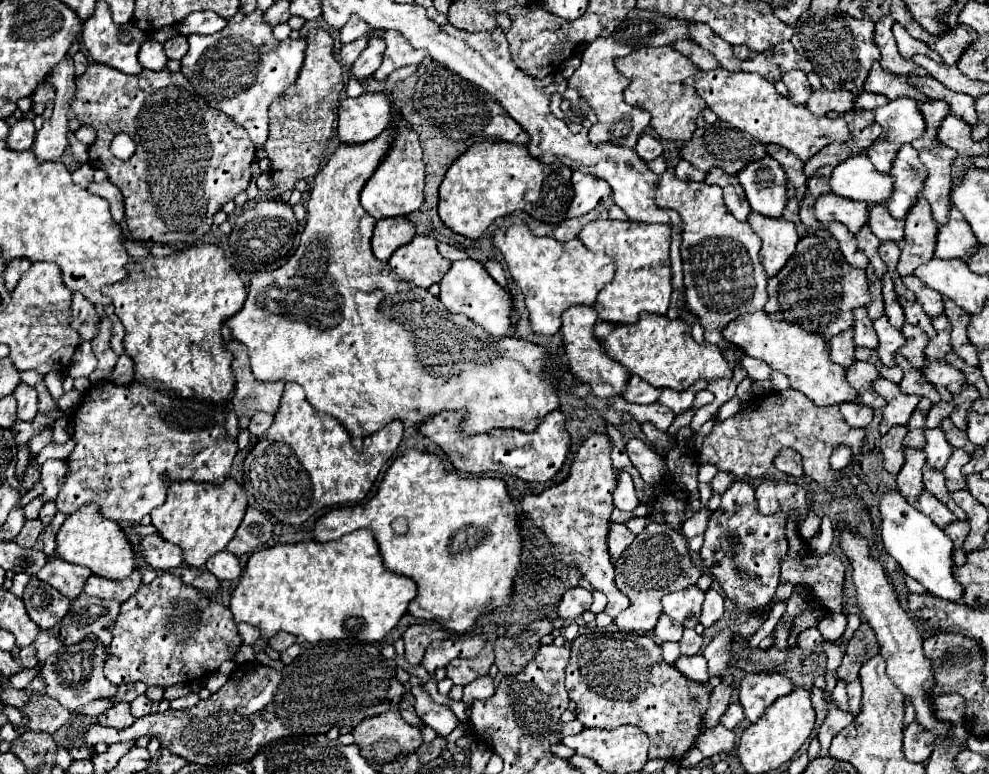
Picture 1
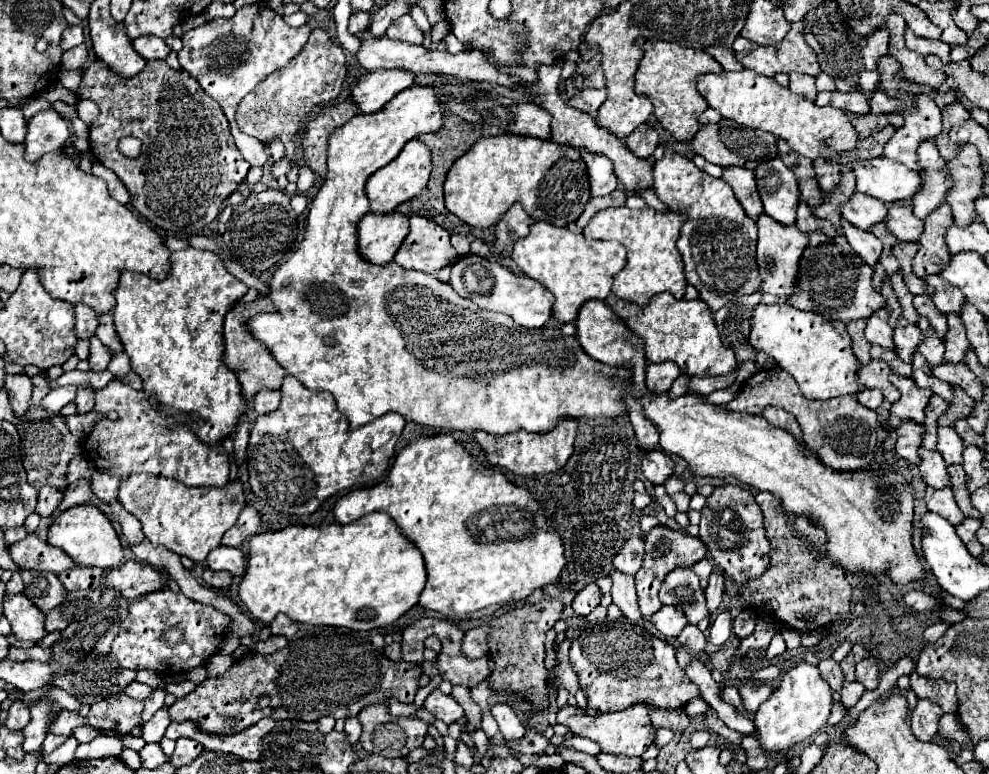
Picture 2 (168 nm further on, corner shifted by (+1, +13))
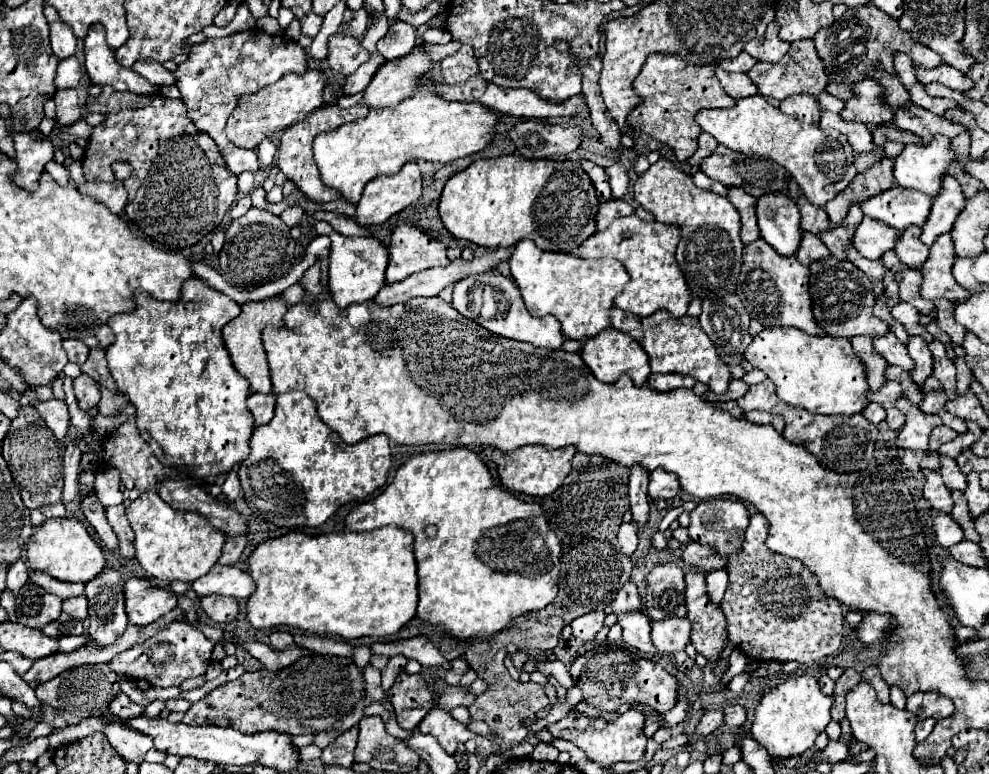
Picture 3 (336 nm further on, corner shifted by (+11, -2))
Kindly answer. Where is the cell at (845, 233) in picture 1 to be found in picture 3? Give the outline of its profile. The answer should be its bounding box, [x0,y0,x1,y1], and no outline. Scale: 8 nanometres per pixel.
[845,246,885,282]

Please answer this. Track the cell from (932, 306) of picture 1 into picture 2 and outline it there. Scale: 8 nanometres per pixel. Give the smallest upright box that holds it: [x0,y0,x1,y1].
[933,281,965,315]

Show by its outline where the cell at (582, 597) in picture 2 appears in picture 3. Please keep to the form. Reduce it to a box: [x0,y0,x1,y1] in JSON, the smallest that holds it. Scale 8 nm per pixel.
[571,610,605,640]

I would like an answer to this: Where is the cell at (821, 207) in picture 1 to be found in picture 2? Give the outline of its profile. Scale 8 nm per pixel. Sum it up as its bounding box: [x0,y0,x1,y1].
[843,193,889,231]

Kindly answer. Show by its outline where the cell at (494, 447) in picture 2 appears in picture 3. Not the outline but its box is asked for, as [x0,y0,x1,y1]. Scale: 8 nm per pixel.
[497,446,577,496]

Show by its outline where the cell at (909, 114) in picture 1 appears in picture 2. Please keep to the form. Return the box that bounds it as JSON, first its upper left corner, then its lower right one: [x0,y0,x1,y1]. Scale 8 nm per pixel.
[885,97,941,171]

